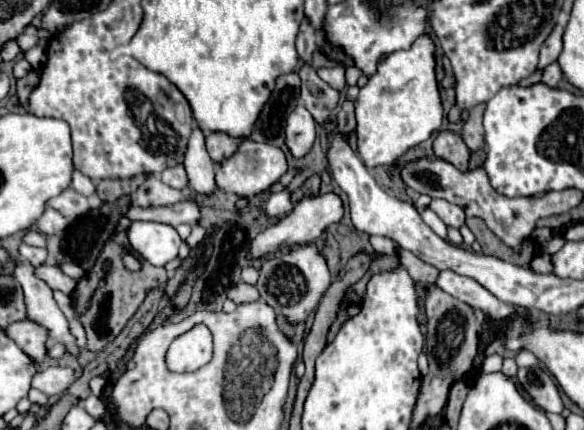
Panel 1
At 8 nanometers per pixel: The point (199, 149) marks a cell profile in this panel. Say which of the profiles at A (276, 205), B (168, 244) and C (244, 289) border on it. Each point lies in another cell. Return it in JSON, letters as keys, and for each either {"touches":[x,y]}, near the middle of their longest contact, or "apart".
{"A":"apart","B":"apart","C":"apart"}

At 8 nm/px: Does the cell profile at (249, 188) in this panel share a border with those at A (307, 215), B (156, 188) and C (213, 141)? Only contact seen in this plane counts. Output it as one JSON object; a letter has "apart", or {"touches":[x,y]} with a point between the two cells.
{"A":"apart","B":"apart","C":{"touches":[232,154]}}

